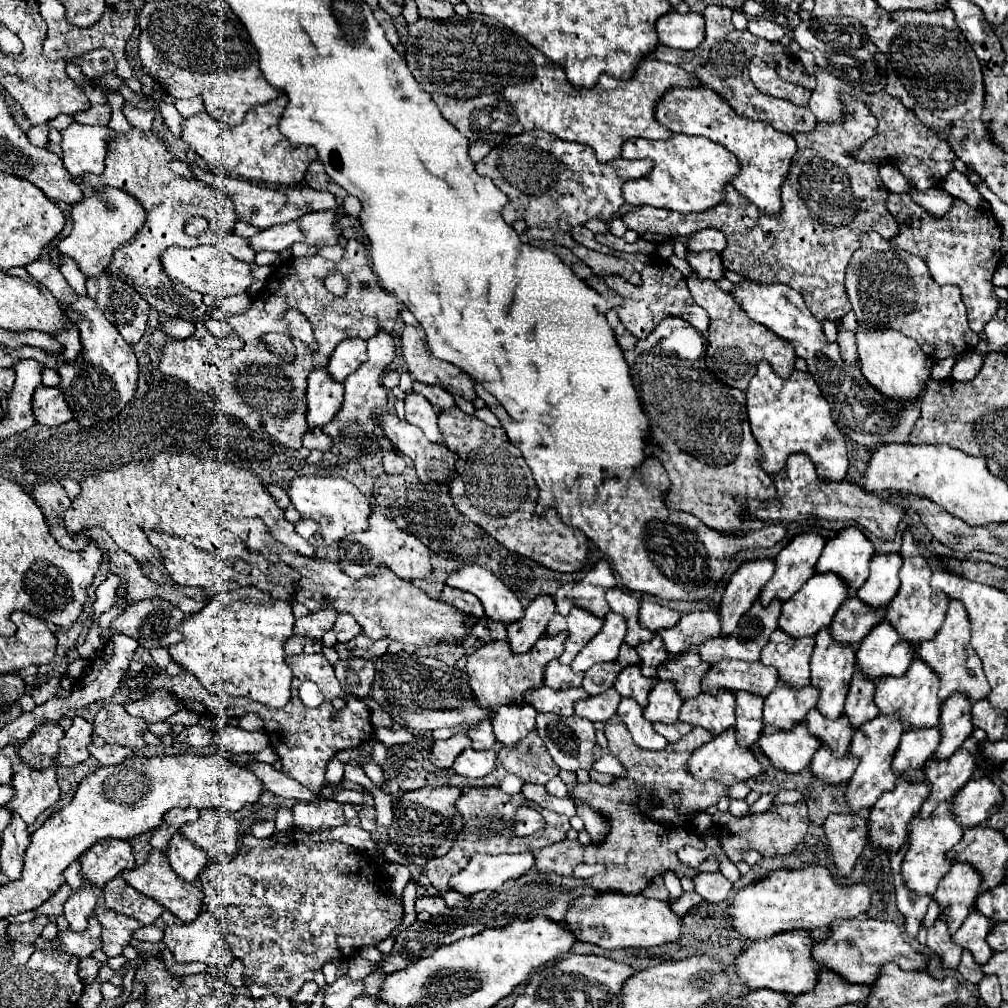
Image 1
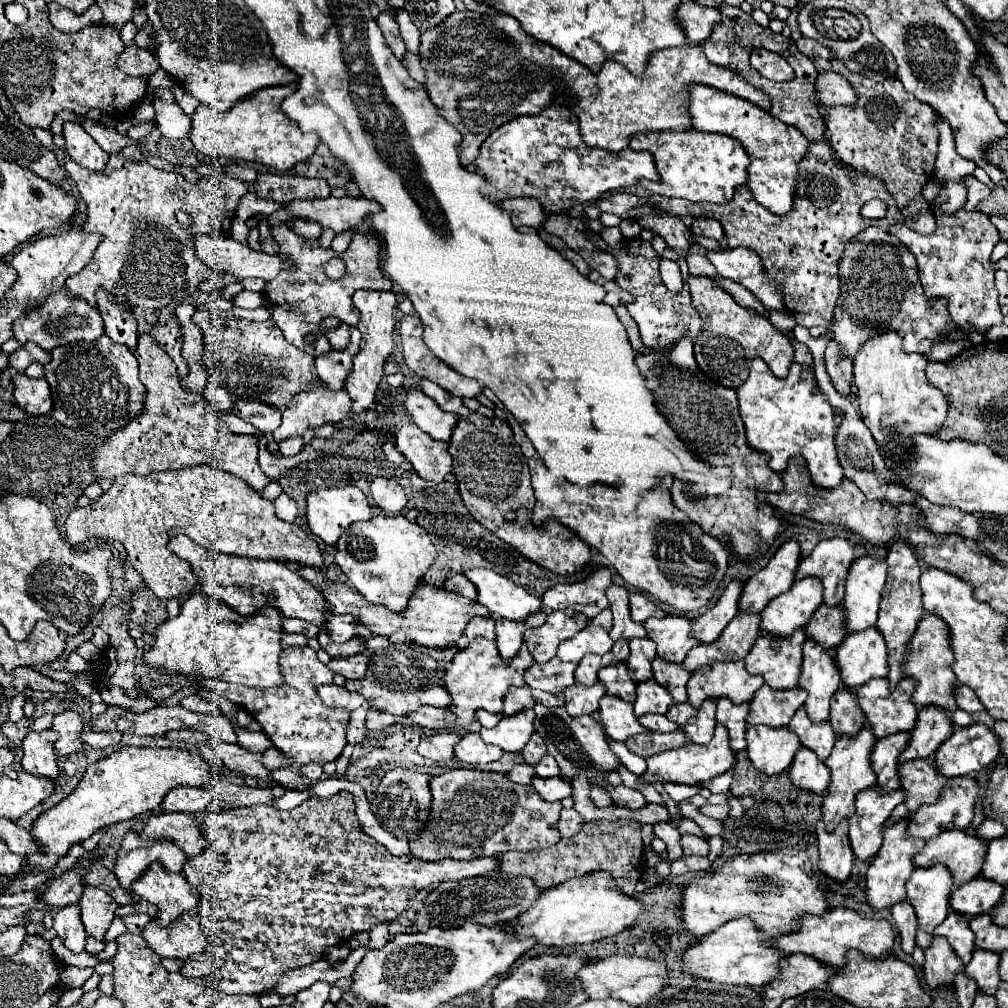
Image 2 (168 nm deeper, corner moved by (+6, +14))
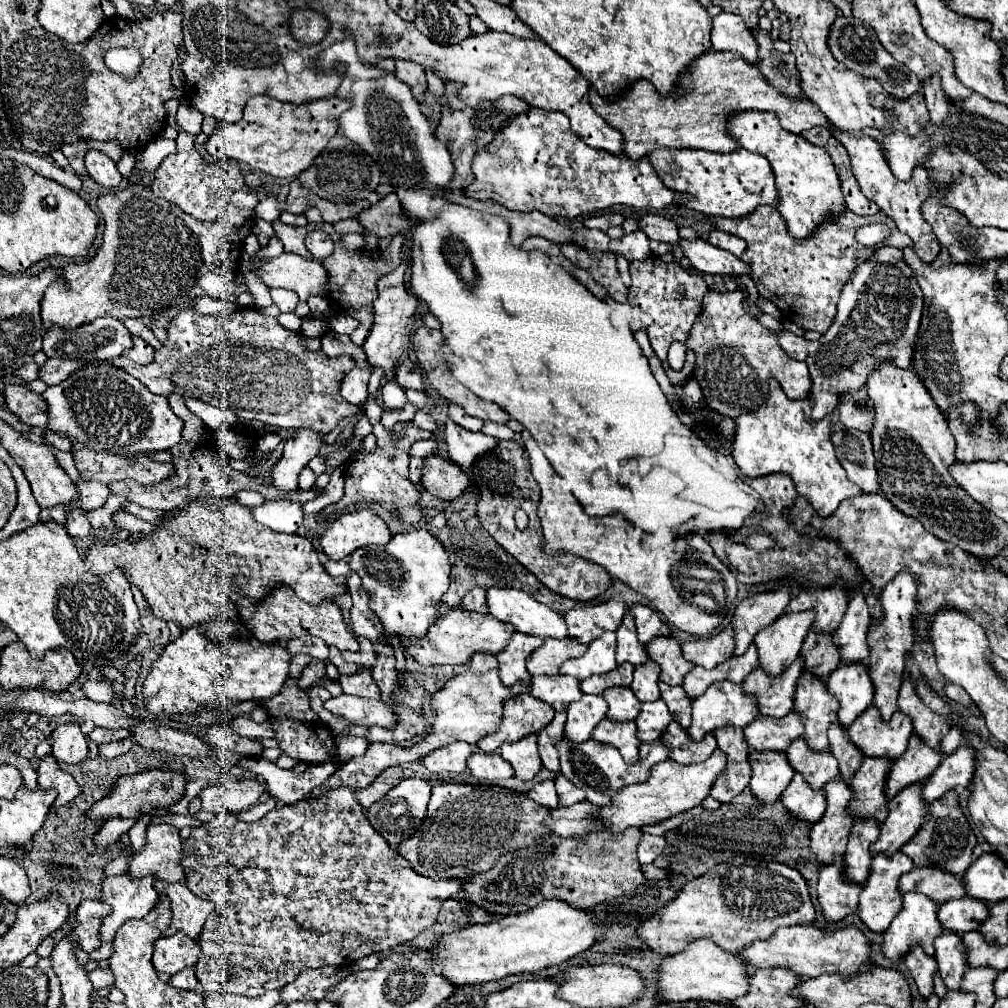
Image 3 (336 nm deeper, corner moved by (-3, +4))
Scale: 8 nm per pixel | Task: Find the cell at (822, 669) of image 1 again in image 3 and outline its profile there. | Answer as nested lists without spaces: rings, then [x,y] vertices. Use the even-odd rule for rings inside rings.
[[[802,673],[794,693],[794,709],[804,721],[804,741],[812,751],[828,747],[828,727],[838,719],[838,701],[826,691],[824,681],[810,673]]]

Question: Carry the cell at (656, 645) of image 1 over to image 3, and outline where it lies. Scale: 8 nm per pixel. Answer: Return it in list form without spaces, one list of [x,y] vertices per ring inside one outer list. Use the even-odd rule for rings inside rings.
[[[648,661],[640,667],[634,669],[634,681],[630,685],[630,689],[634,691],[634,695],[644,703],[644,701],[656,701],[660,699],[660,691],[658,691],[658,675],[660,675],[660,667],[654,661]]]

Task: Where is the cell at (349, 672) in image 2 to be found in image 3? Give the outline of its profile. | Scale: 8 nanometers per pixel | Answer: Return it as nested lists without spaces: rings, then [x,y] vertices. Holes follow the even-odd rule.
[[[362,669],[354,675],[344,675],[338,679],[342,691],[346,695],[358,695],[358,697],[366,697],[366,699],[380,699],[380,689],[376,687],[372,675],[368,669]]]

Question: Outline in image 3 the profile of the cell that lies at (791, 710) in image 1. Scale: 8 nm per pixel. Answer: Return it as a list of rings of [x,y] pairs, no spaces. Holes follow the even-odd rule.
[[[790,713],[784,719],[758,717],[744,729],[744,739],[754,751],[786,751],[804,733],[804,723],[800,721],[798,713]]]

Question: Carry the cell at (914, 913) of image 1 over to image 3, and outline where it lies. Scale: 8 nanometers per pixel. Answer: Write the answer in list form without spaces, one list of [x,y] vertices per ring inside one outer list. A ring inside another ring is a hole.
[[[920,947],[912,949],[906,957],[904,957],[904,963],[906,967],[910,969],[916,985],[918,985],[918,991],[924,999],[928,999],[932,993],[934,993],[934,987],[932,987],[932,975],[936,971],[936,961],[934,957],[928,957]]]

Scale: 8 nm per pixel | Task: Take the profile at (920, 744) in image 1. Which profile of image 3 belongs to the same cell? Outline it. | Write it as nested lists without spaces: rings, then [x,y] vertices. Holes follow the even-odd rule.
[[[864,759],[856,777],[850,781],[852,801],[848,815],[854,819],[874,819],[876,823],[884,823],[888,815],[884,781],[890,765],[892,761],[886,759]]]

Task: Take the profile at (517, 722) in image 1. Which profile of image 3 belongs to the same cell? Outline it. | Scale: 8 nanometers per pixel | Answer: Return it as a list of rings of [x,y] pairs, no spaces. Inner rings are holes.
[[[528,735],[516,743],[504,743],[500,747],[500,755],[514,767],[516,777],[522,781],[534,779],[542,769],[542,759],[538,755],[538,735]]]

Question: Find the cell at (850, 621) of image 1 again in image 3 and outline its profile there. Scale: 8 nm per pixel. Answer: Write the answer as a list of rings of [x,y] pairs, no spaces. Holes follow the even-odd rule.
[[[810,631],[804,639],[800,655],[804,657],[804,669],[820,679],[826,679],[840,665],[840,653],[836,645],[832,645],[830,635]]]

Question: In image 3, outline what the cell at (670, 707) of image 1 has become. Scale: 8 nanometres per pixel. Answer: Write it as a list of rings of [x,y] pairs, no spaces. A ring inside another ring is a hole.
[[[662,699],[652,703],[642,703],[642,709],[634,719],[638,727],[640,743],[654,743],[656,739],[660,739],[660,735],[670,725],[670,721],[672,721],[672,715]]]

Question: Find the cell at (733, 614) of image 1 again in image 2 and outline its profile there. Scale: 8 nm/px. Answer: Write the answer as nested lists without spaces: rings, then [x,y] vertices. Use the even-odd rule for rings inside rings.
[[[731,579],[727,587],[723,589],[721,597],[715,605],[707,609],[701,617],[693,623],[693,637],[697,637],[701,643],[713,643],[721,631],[727,627],[727,623],[737,615],[739,611],[739,597],[745,581],[743,579]]]

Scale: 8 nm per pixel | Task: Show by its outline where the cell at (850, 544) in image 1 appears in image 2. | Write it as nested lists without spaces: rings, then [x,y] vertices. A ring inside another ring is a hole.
[[[843,537],[823,539],[817,543],[813,553],[805,559],[801,559],[795,577],[819,577],[825,593],[823,601],[827,605],[839,605],[843,601],[843,585],[849,573],[849,567],[855,559],[853,547]]]

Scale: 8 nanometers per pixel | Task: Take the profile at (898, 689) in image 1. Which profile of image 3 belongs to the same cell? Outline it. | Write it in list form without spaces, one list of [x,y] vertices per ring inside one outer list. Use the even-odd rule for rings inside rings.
[[[868,707],[848,729],[850,741],[864,757],[884,757],[896,761],[912,735],[912,719],[896,711],[890,721],[882,721],[876,707]]]

